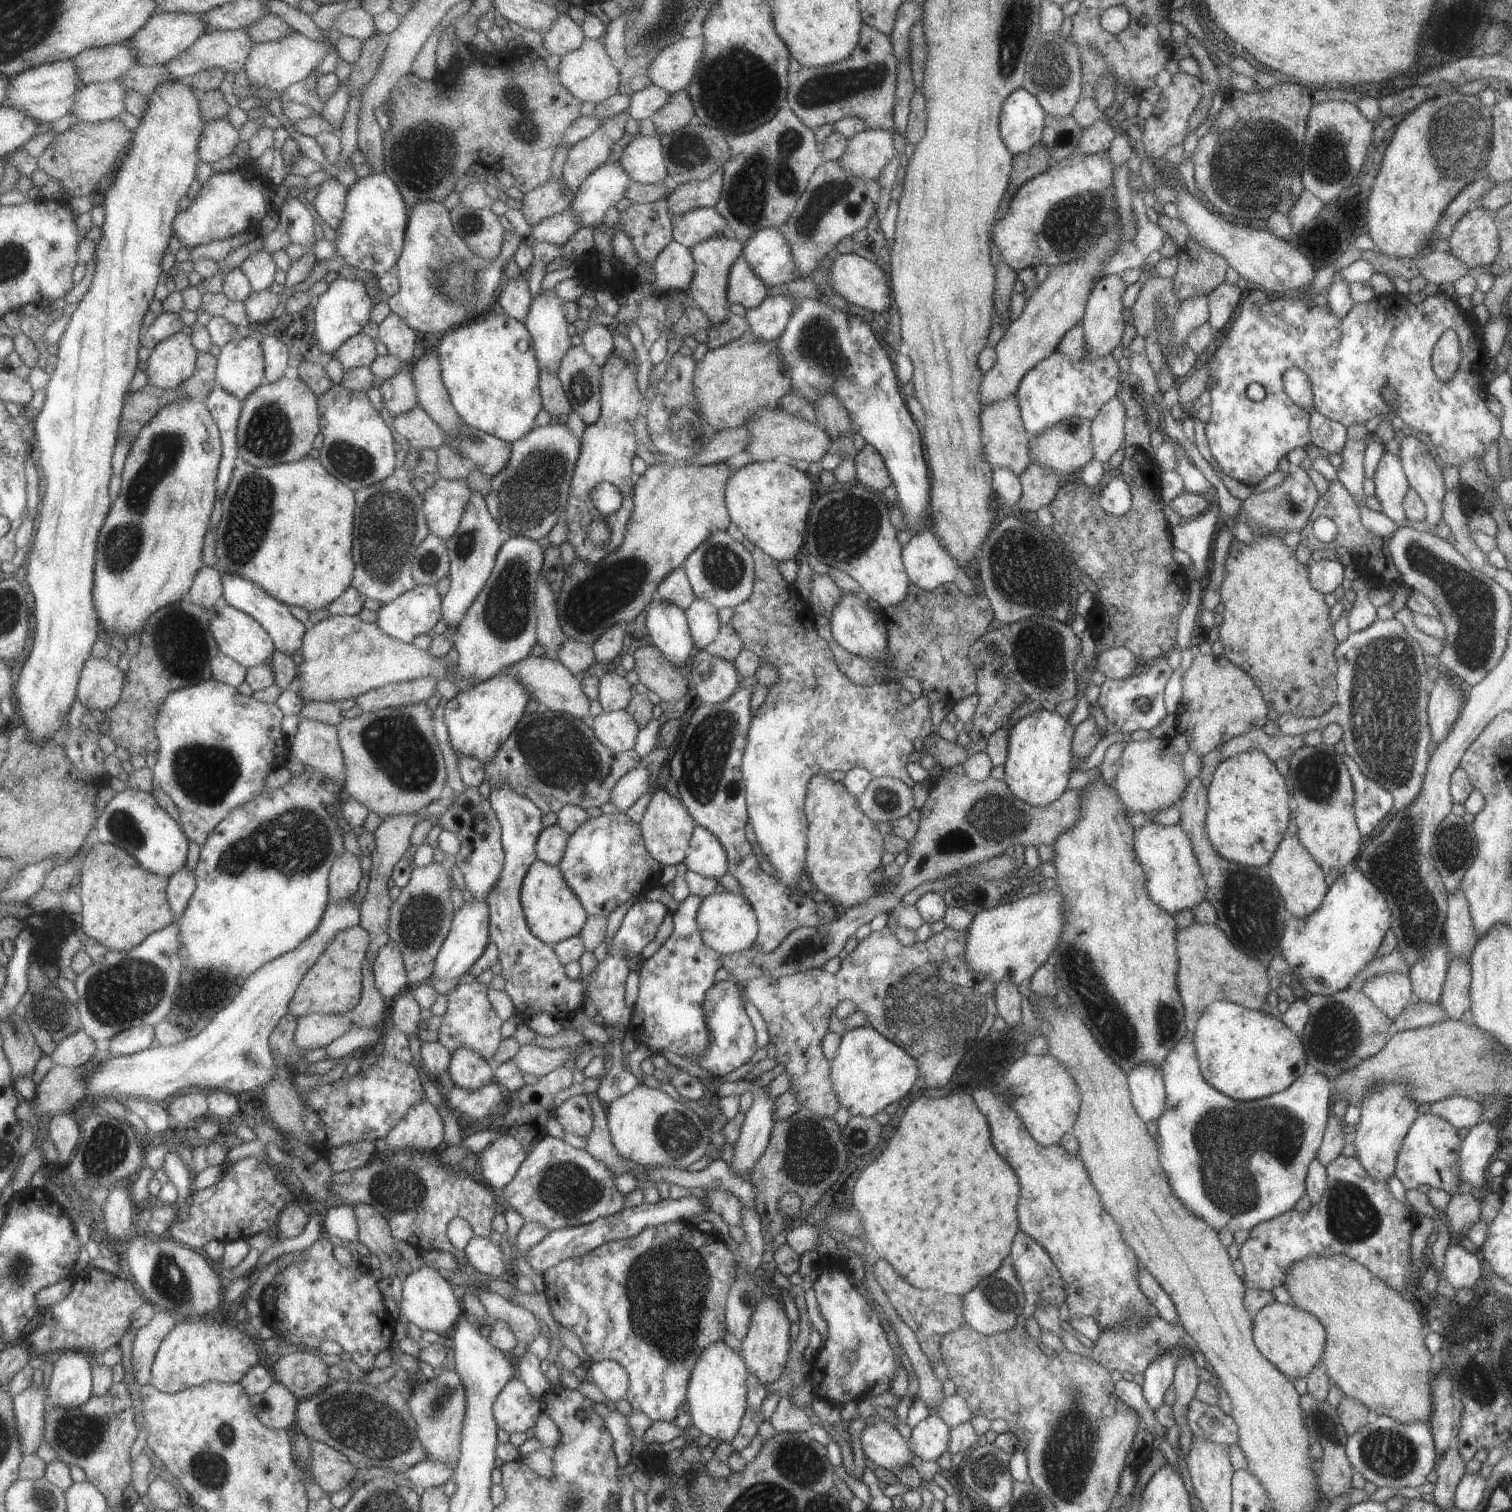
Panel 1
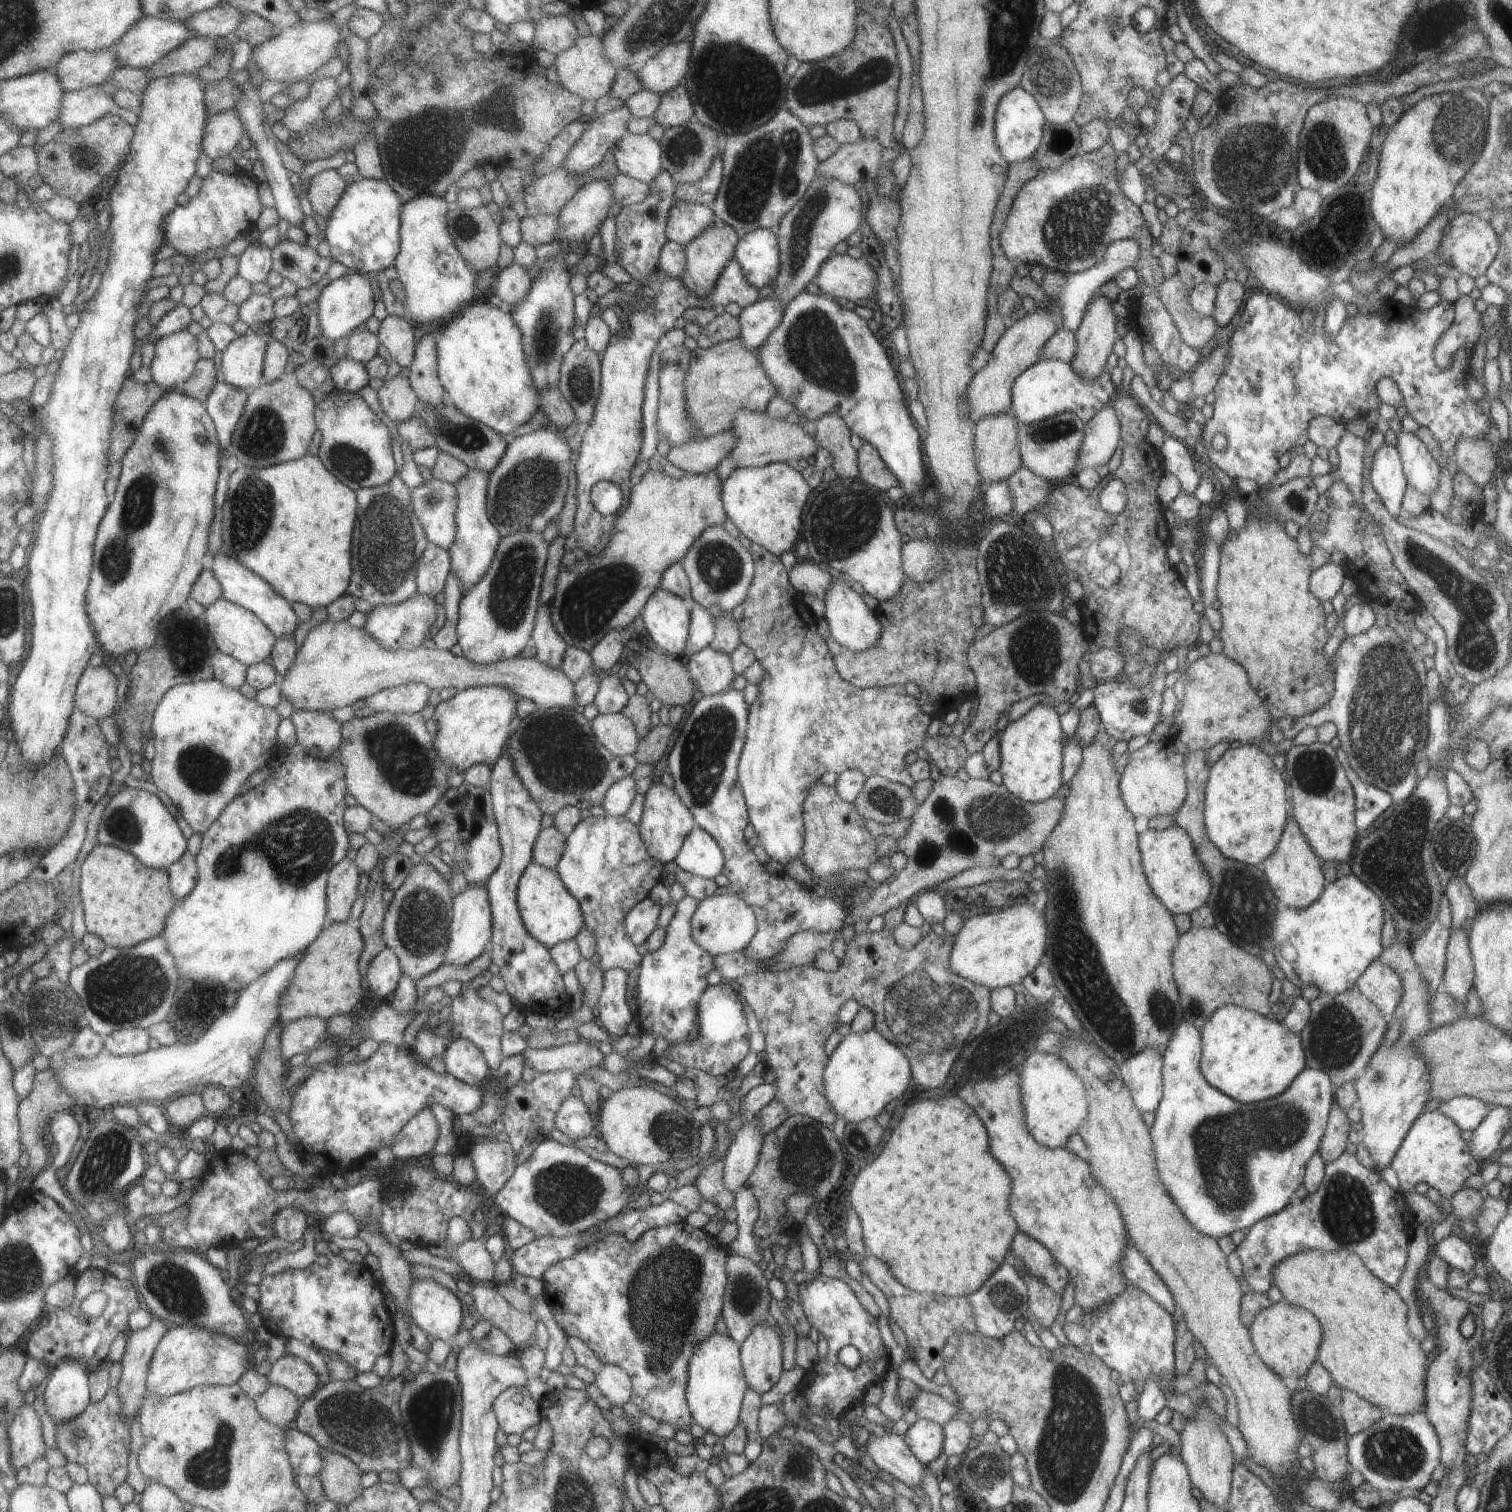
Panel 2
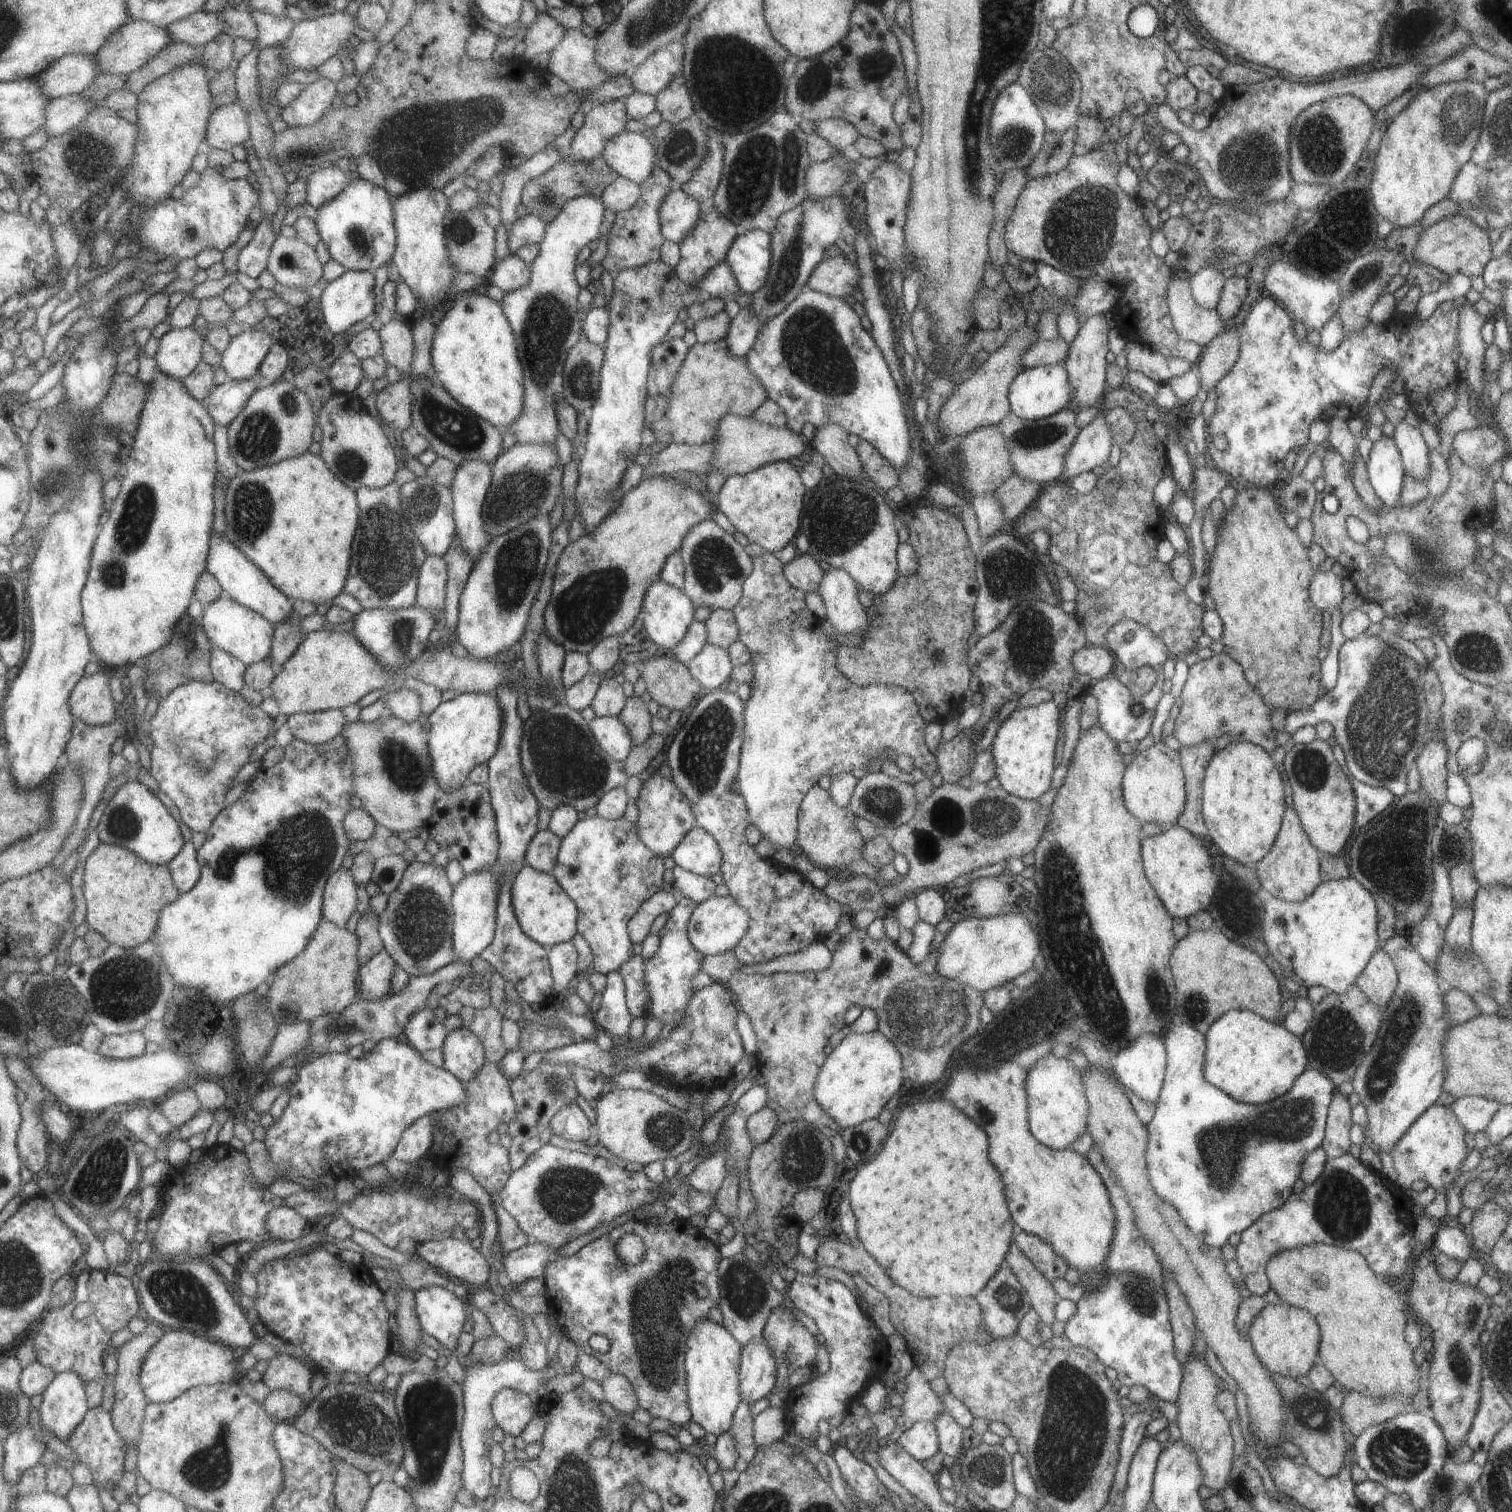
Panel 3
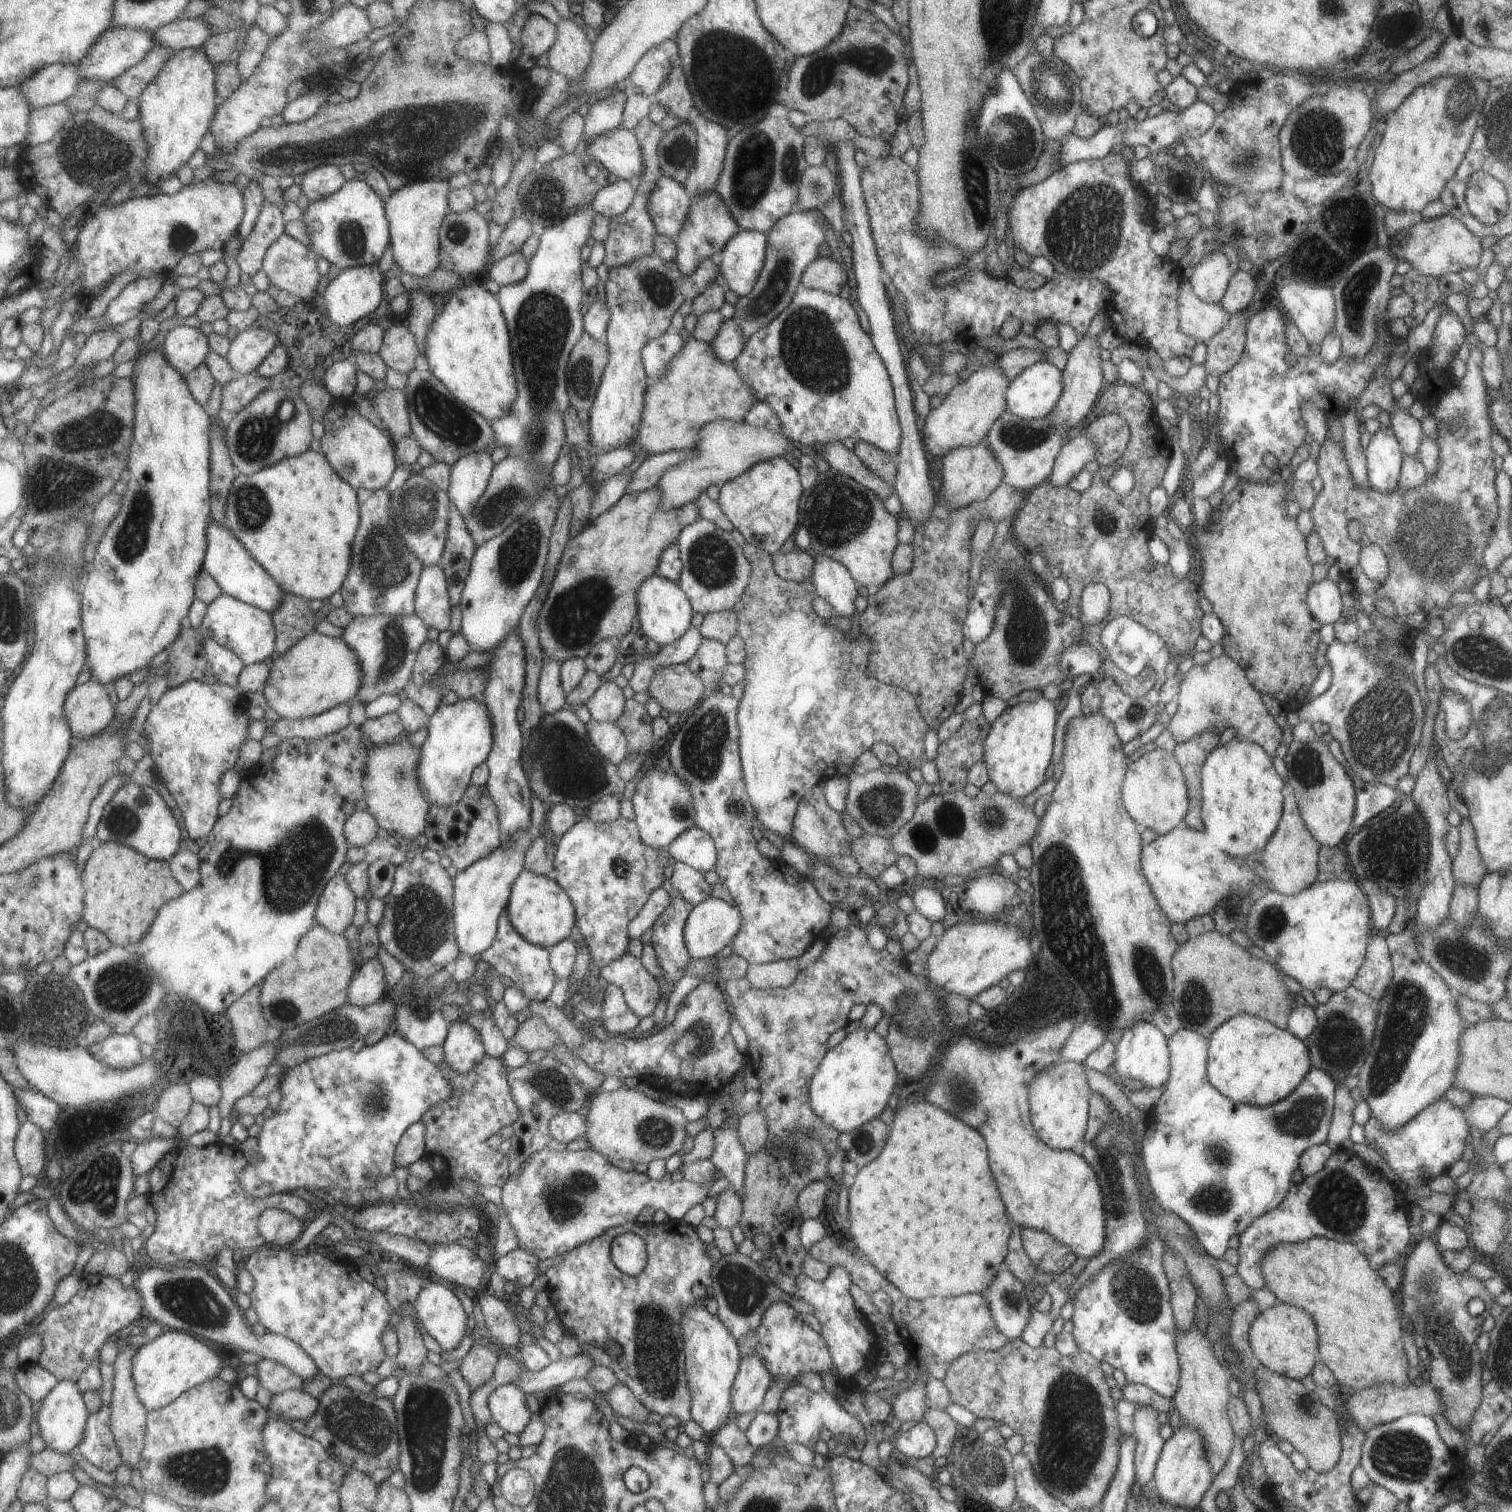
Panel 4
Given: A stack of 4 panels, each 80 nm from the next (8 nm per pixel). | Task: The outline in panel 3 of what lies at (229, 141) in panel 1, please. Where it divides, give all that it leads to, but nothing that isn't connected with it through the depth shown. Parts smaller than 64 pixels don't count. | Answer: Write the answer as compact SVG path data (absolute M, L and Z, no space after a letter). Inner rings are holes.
M241 102L216 108L208 129L207 147L230 152L233 146L251 139L249 116Z

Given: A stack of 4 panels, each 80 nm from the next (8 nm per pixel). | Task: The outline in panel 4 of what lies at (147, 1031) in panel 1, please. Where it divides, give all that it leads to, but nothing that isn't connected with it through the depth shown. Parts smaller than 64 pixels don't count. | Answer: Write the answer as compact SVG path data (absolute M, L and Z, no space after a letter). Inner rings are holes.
M111 1034L103 1042L87 1048L95 1058L107 1062L107 1066L123 1070L123 1068L133 1068L146 1060L141 1054L141 1045L143 1045L141 1038L137 1038L135 1034Z

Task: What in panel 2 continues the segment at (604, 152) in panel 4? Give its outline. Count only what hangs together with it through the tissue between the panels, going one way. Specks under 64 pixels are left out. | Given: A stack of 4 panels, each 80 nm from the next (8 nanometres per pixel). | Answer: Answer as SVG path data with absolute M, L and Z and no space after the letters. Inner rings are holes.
M628 133L612 147L618 173L649 185L663 171L659 144L647 133Z

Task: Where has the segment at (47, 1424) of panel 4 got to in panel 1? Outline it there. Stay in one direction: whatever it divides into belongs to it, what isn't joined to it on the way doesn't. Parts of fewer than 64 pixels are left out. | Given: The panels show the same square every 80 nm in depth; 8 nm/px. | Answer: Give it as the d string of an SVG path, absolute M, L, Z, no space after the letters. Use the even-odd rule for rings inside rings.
M79 1350L60 1353L50 1378L50 1404L54 1406L84 1406L91 1400L94 1390L94 1363Z

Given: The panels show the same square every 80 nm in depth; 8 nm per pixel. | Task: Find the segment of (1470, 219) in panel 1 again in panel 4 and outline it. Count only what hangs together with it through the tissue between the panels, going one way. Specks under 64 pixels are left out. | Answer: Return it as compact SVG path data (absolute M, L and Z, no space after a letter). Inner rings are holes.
M1450 215L1437 216L1433 220L1421 220L1393 232L1393 245L1388 248L1397 258L1407 262L1410 268L1425 276L1437 277L1447 273L1459 273L1465 269L1476 269L1483 250L1480 239L1467 230L1467 226Z

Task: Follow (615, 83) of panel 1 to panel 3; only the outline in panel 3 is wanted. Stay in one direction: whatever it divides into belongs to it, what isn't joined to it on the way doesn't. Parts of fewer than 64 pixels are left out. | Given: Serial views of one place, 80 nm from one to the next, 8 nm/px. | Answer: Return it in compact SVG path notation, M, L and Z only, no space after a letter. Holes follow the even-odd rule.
M569 28L563 42L550 52L547 70L559 77L574 92L601 86L607 74L595 63L596 38L587 37L579 28Z

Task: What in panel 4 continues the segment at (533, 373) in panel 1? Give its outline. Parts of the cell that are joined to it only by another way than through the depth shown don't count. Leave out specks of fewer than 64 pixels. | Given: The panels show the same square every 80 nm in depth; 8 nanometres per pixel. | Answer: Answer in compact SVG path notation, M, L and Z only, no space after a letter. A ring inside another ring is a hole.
M472 280L469 286L459 288L450 297L441 316L439 316L427 338L428 365L431 371L468 408L479 412L491 422L503 418L513 408L517 396L517 380L513 374L512 340L504 320L496 294L491 294L481 281Z

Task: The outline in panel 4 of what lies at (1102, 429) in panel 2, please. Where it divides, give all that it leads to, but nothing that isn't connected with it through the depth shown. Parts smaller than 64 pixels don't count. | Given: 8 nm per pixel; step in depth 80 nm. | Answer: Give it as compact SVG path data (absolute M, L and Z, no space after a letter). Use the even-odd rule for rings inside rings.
M1085 432L1074 433L1061 446L1053 464L1053 472L1047 482L1053 486L1066 486L1069 480L1081 472L1085 465L1095 458L1095 444L1085 436Z

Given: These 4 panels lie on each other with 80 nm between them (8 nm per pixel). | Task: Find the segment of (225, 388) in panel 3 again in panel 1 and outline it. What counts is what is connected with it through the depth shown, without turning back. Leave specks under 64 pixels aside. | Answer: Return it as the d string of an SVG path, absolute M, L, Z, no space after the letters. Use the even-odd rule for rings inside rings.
M217 385L212 394L205 401L213 419L220 427L224 447L223 459L220 464L220 477L218 478L218 494L223 500L229 488L236 466L240 462L240 443L238 440L238 427L240 426L241 412L244 402L237 396Z

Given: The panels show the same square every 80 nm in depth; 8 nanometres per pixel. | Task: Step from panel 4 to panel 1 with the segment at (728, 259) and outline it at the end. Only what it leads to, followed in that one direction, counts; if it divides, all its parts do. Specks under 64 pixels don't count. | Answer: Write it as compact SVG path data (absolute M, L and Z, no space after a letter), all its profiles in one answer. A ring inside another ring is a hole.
M780 228L757 230L745 244L742 256L765 286L779 286L799 278L789 244Z

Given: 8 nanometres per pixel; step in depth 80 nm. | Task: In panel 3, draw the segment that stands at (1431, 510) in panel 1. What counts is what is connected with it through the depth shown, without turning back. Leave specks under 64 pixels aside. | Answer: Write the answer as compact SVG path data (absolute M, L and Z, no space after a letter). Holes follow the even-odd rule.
M1399 422L1393 428L1393 442L1399 452L1404 474L1409 474L1415 480L1427 482L1429 472L1428 448L1418 428L1409 426L1407 422Z

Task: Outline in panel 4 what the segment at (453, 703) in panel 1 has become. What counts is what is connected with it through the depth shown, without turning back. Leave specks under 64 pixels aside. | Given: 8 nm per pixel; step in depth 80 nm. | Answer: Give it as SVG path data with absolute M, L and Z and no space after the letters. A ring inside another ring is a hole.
M483 696L460 699L455 704L442 704L431 716L428 737L419 762L419 784L433 806L451 806L463 799L470 788L474 771L487 760L493 746L493 722Z

